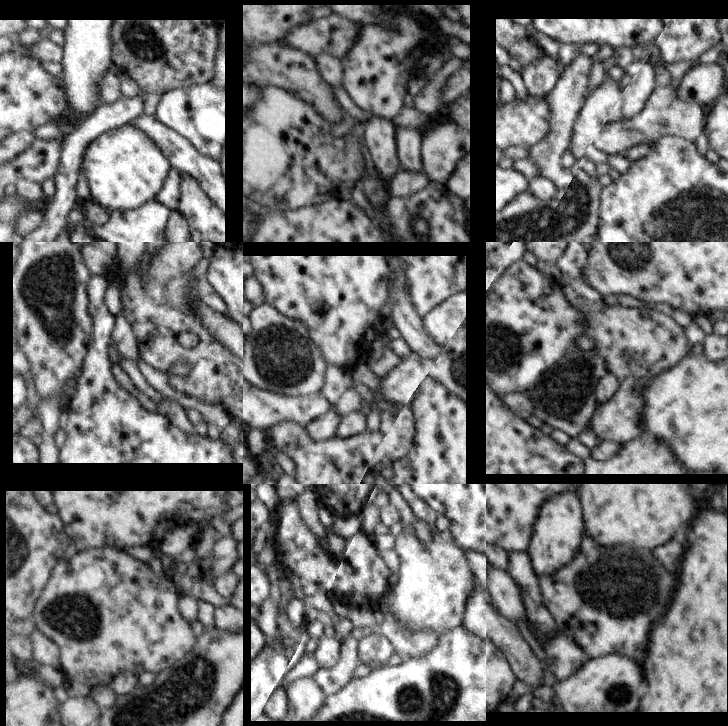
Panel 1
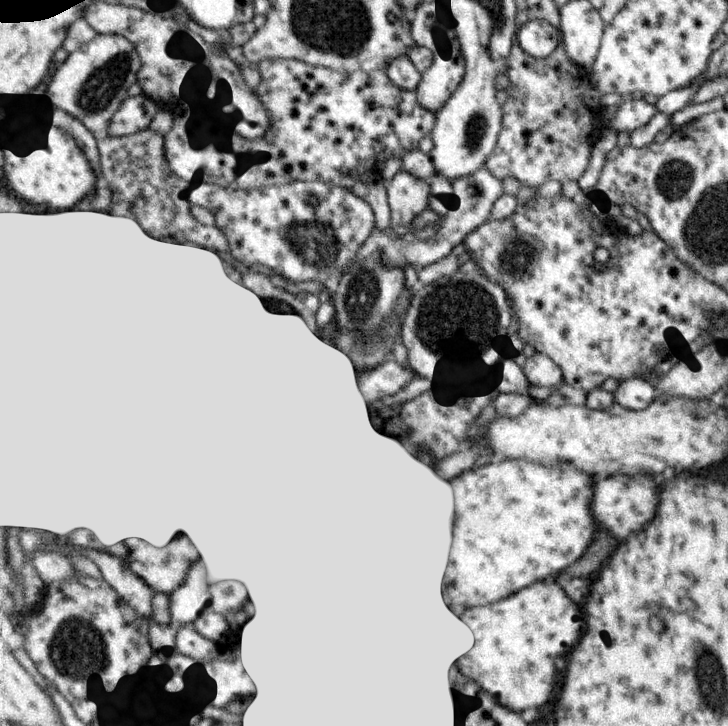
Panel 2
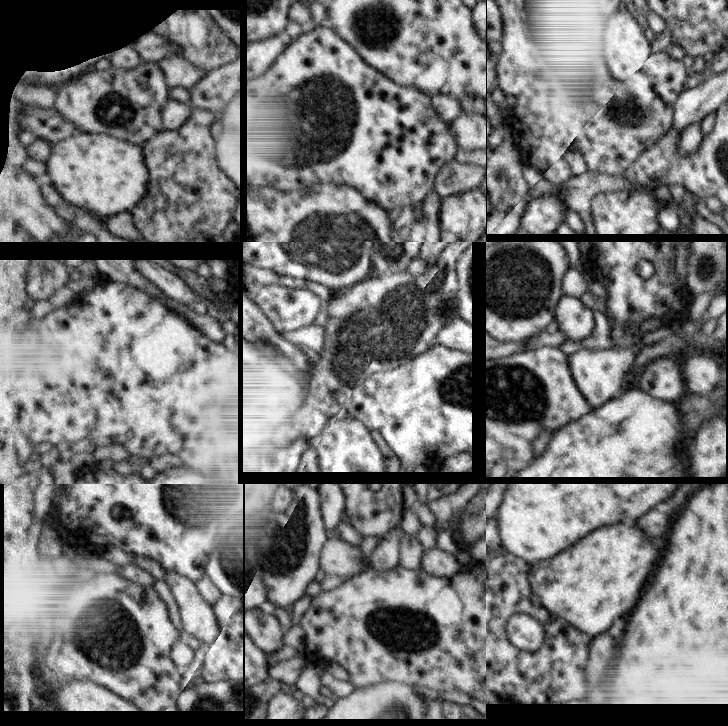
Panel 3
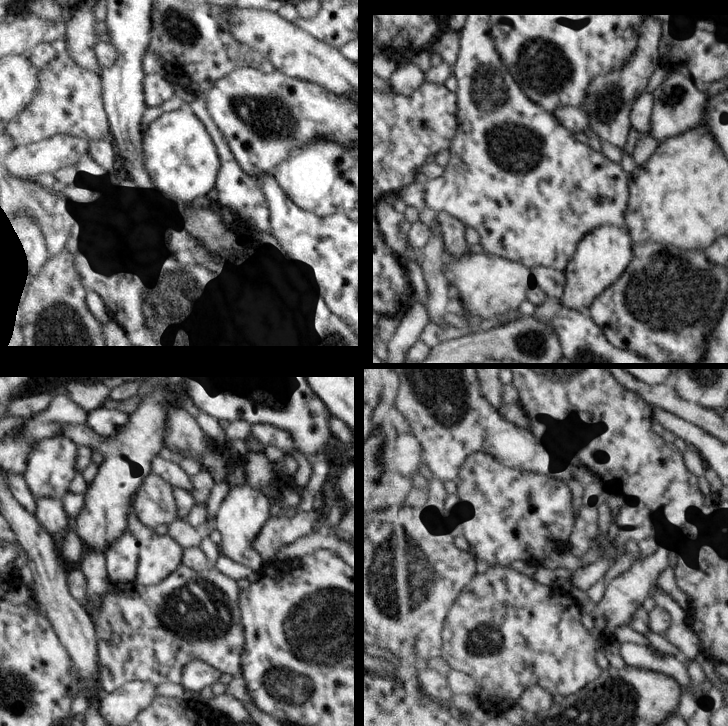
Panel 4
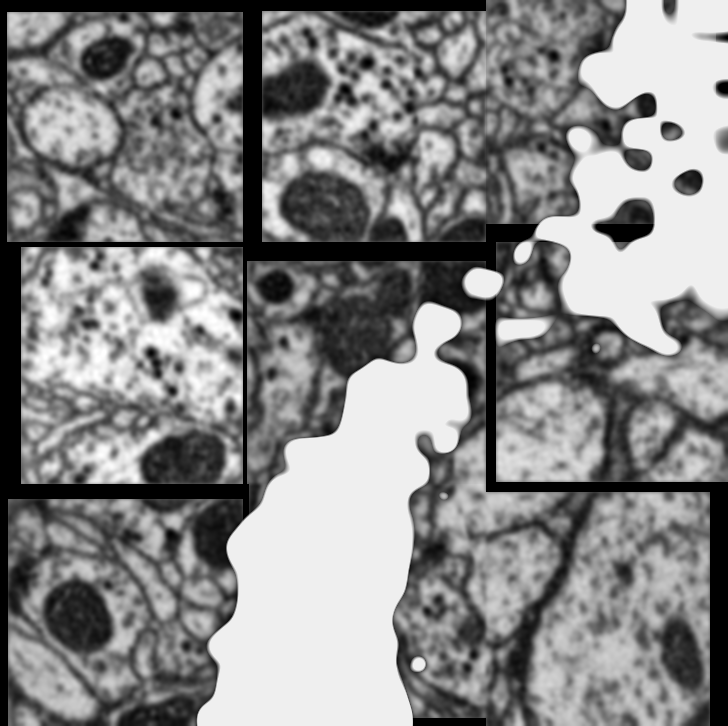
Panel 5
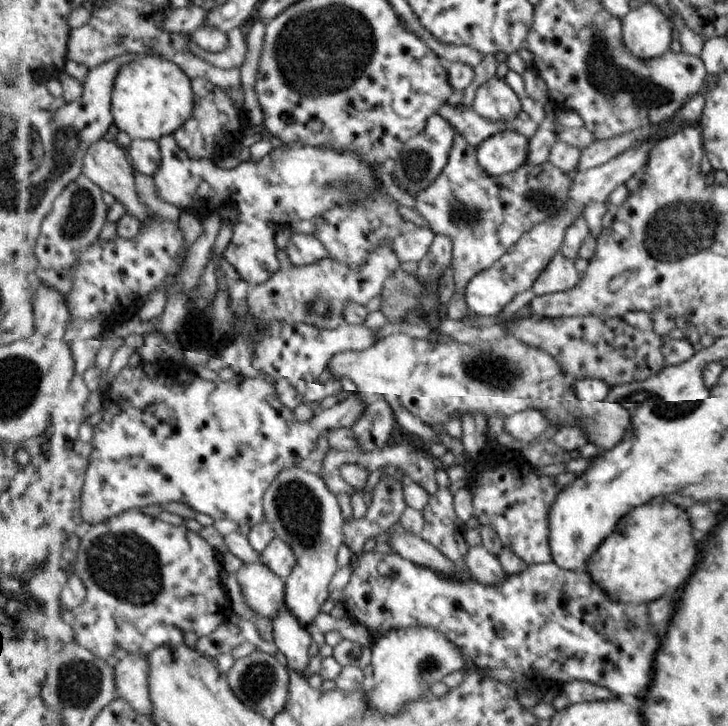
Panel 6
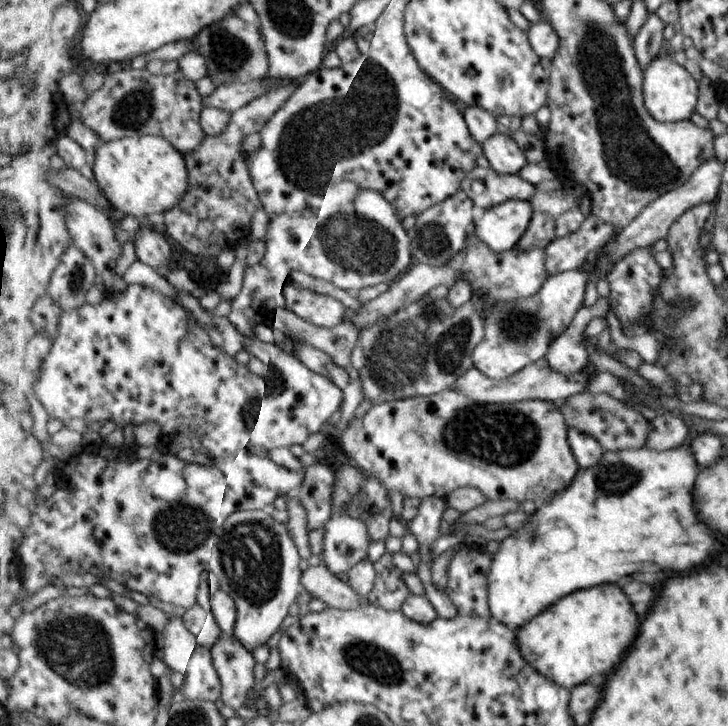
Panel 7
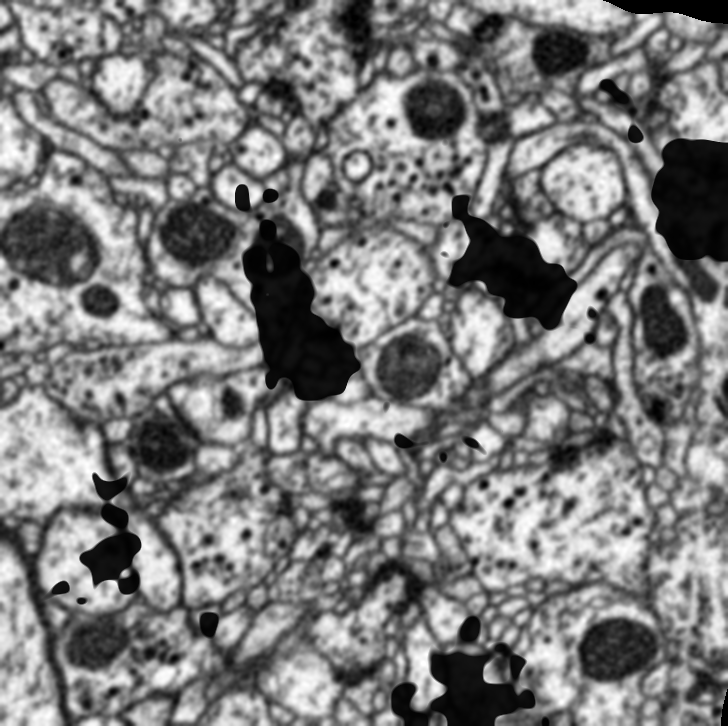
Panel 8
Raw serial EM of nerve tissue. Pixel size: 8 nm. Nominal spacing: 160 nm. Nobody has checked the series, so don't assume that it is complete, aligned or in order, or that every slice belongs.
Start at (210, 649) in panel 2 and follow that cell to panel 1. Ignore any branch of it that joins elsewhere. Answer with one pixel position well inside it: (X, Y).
(307, 697)

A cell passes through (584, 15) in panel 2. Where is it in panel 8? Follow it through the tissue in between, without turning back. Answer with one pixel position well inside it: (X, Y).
(118, 81)

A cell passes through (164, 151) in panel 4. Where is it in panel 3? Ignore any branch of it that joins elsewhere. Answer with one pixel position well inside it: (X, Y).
(102, 175)

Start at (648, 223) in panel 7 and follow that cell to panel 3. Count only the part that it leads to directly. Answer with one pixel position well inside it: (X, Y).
(692, 107)

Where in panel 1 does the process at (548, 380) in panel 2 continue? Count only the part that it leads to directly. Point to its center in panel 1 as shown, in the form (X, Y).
(549, 244)

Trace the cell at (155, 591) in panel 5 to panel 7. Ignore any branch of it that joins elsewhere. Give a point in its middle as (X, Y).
(182, 652)

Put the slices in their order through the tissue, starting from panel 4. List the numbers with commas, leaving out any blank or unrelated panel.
4, 1, 8, 6, 7, 3, 5, 2

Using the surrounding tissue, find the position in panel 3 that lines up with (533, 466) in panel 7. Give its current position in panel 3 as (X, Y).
(549, 422)

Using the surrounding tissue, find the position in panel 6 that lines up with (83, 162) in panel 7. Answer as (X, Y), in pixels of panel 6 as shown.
(71, 84)

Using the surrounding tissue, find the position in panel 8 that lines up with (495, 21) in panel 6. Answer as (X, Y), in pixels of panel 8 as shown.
(272, 61)

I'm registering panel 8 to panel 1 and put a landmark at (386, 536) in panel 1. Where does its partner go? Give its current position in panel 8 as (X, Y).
(328, 596)

